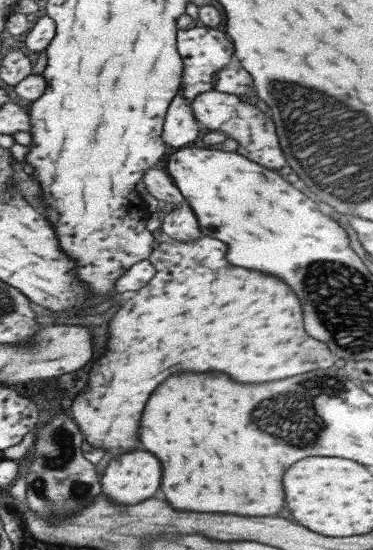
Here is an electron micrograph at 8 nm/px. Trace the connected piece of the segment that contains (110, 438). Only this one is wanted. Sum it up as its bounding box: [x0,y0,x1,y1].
[69,236,335,456]

